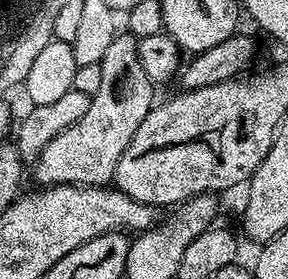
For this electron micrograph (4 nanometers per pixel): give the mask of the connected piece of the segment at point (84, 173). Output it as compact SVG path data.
M127 32L117 33L114 44L106 51L106 56L102 56L100 67L102 68L102 85L98 92L90 97L90 108L86 108L82 120L78 124L70 124L66 132L58 132L46 148L36 158L34 169L36 169L36 178L41 187L46 186L68 186L75 184L77 186L103 186L111 183L116 177L116 165L126 152L134 132L138 132L138 124L146 120L148 113L152 111L154 99L152 99L152 90L154 84L146 72L142 72L142 64L138 60L137 39L133 38Z

